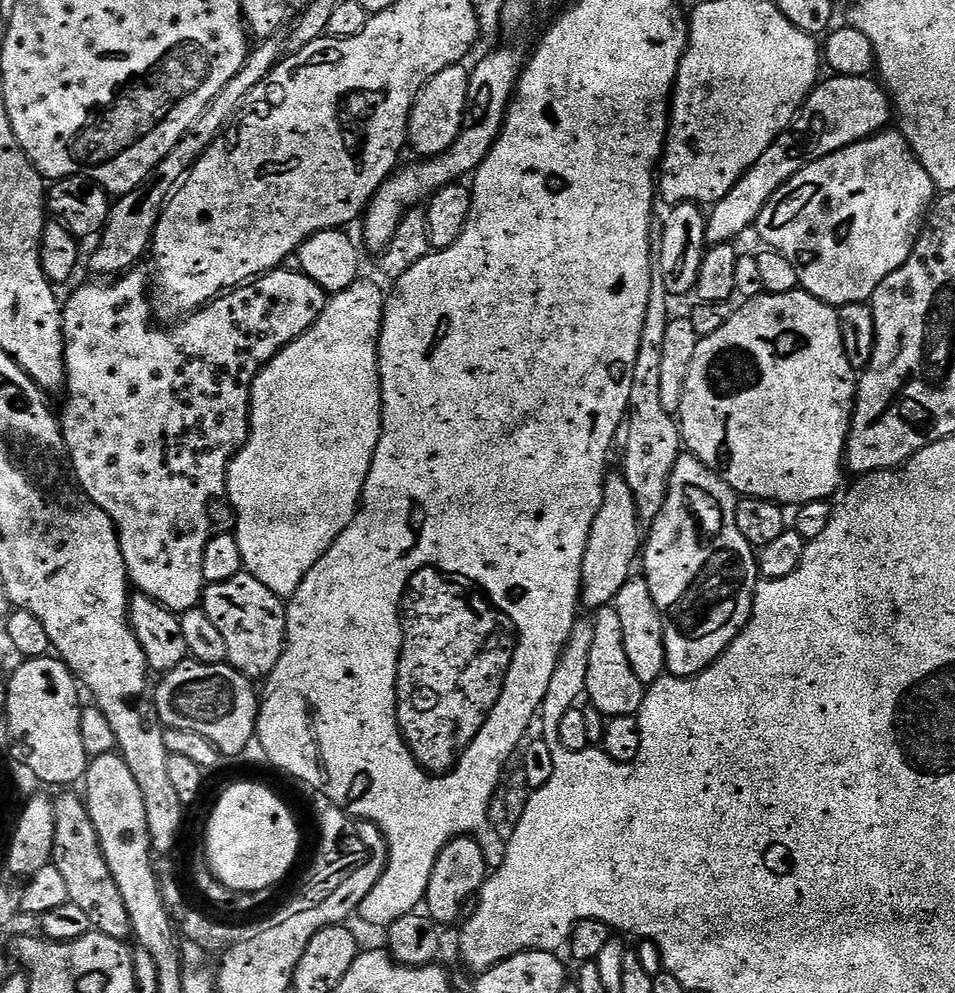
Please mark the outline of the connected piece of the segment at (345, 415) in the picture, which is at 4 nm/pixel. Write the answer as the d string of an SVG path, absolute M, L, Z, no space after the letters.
M361 278L355 280L346 290L335 293L328 305L322 310L316 325L306 334L302 334L294 342L290 342L268 363L256 376L252 384L252 419L248 440L244 447L232 459L228 468L228 502L234 513L234 535L242 550L244 571L250 573L258 582L262 582L274 594L282 598L290 598L302 586L302 578L334 546L338 534L350 526L360 506L360 495L364 489L366 478L370 474L370 466L374 462L374 450L378 450L378 438L382 426L382 402L380 401L380 331L384 321L385 289L380 289L372 280Z

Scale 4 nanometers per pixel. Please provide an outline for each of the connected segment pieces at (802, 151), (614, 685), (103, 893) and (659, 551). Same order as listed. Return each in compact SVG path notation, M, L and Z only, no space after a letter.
M829 75L829 80L821 79L804 100L796 113L792 125L768 149L742 178L718 203L711 205L706 216L705 241L709 245L726 244L735 241L744 231L751 229L762 214L762 206L794 174L798 174L808 164L818 162L851 144L885 131L894 120L894 104L883 83L869 76Z
M609 606L595 609L593 616L596 617L591 617L590 620L592 639L588 642L588 662L584 666L584 690L587 703L597 708L605 718L636 716L646 695L646 685L638 682L634 670L630 670L630 658L626 658L626 642L622 642L622 624L618 612L614 606Z
M72 790L65 792L68 792L65 796L55 797L54 800L56 825L50 863L62 873L62 878L66 878L69 901L77 904L81 910L90 910L95 931L115 940L127 941L132 936L130 914L126 914L126 902L122 902L122 894L118 894L118 882L114 882L110 866L102 854L87 803L83 795L76 793L75 796Z
M681 454L677 461L674 462L673 470L669 475L668 492L665 494L665 504L661 512L657 515L656 520L651 522L646 532L646 539L642 544L642 564L644 560L644 569L642 575L648 581L650 586L650 598L654 598L654 606L662 618L664 627L664 649L666 650L665 669L674 676L696 676L699 672L704 672L711 668L712 664L721 654L728 649L734 642L734 638L748 625L748 620L752 616L752 598L756 594L756 585L758 583L758 556L742 538L742 530L738 530L736 525L736 501L737 493L718 473L712 472L702 461L691 454Z

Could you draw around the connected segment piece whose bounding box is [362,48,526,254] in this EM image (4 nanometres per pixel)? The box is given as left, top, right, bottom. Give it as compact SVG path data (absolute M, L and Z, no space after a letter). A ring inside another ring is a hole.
M500 48L490 53L485 60L477 62L476 69L471 69L468 78L468 109L464 112L460 136L454 146L450 146L450 150L441 156L421 159L416 162L420 164L412 164L409 168L401 167L376 191L362 217L365 249L368 247L375 254L383 253L409 208L427 201L439 188L463 181L475 173L500 137L504 116L508 113L508 105L512 102L512 94L516 91L516 83L520 81L520 73L525 64L525 57L520 57L516 48Z

